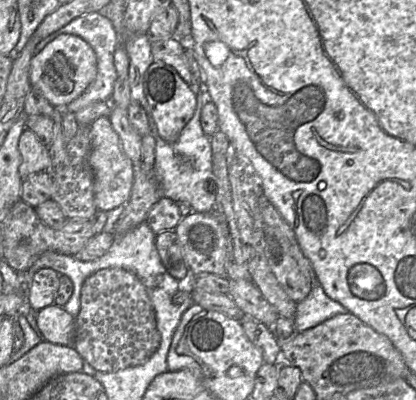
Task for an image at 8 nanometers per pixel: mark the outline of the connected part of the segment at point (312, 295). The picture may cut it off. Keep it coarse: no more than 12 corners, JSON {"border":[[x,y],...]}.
{"border":[[317,279],[297,303],[295,332],[311,329],[348,310]]}

